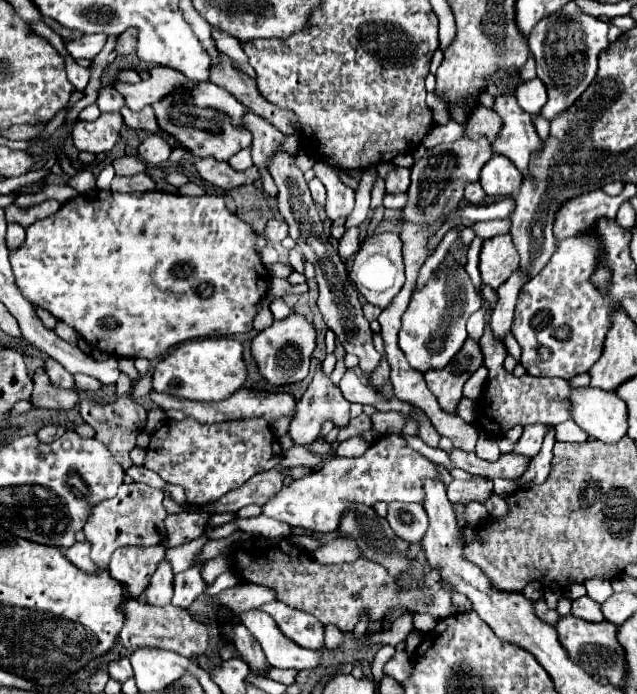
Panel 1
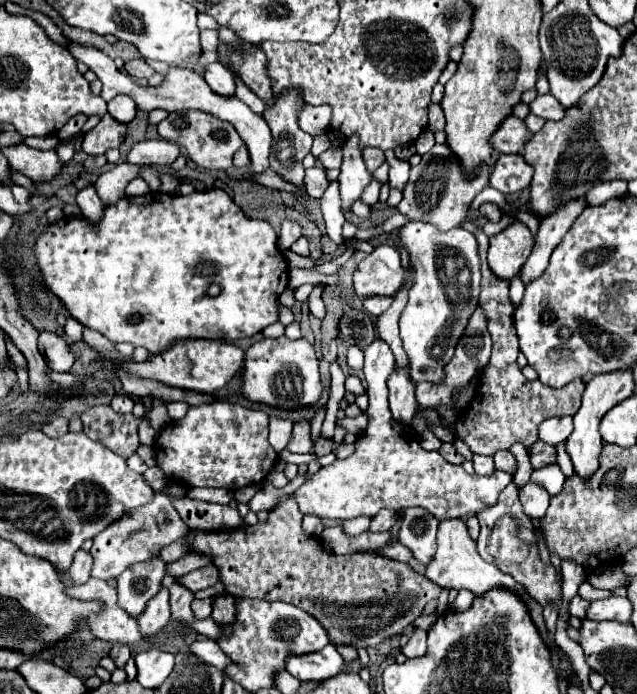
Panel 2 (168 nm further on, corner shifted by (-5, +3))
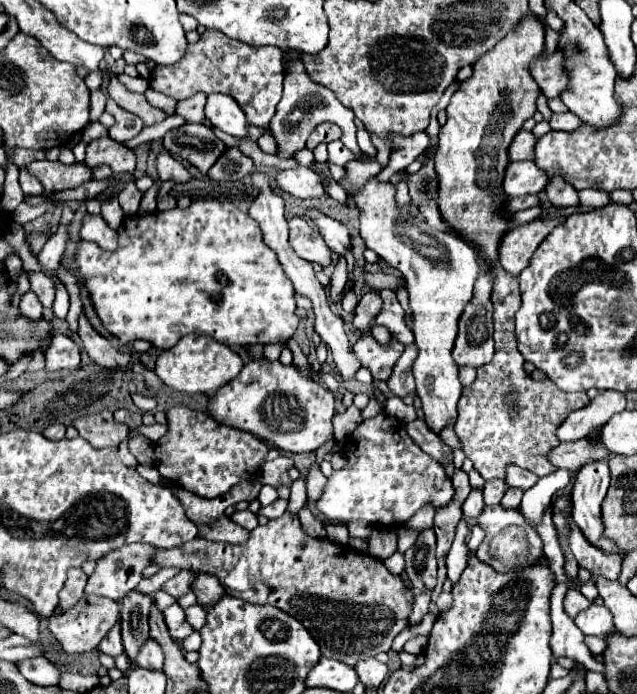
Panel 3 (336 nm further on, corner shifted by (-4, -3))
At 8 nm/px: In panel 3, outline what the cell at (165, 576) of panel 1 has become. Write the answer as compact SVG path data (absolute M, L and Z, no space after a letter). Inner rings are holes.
M145 641L141 647L141 657L137 657L137 665L151 671L163 671L163 651L155 641Z

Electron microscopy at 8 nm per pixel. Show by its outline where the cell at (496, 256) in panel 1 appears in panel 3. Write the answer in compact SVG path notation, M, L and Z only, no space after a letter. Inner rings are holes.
M555 217L555 219L535 219L531 223L513 227L501 241L499 245L499 263L501 267L511 273L519 275L525 265L529 265L531 255L539 247L539 243L567 217Z

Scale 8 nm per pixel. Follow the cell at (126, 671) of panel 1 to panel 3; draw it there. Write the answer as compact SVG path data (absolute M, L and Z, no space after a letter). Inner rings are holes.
M115 623L115 627L109 631L109 635L99 643L99 651L117 657L123 653L123 643L121 643L121 629L119 623Z

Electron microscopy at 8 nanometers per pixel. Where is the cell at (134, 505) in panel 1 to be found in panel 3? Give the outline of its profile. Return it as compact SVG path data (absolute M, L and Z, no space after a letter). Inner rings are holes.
M123 545L121 549L97 561L95 573L89 577L85 593L121 601L141 581L141 571L151 563L155 549L149 545Z

